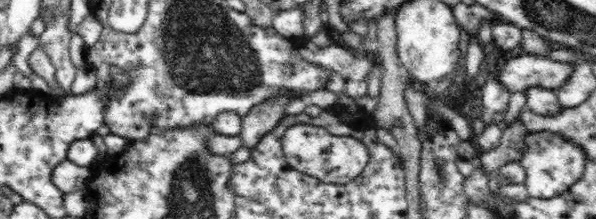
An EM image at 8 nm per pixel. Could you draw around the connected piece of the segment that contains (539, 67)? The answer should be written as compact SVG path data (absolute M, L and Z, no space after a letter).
M518 53L517 57L511 57L505 63L499 71L498 79L511 94L530 87L559 92L567 86L576 66L571 62L557 62L538 55Z

